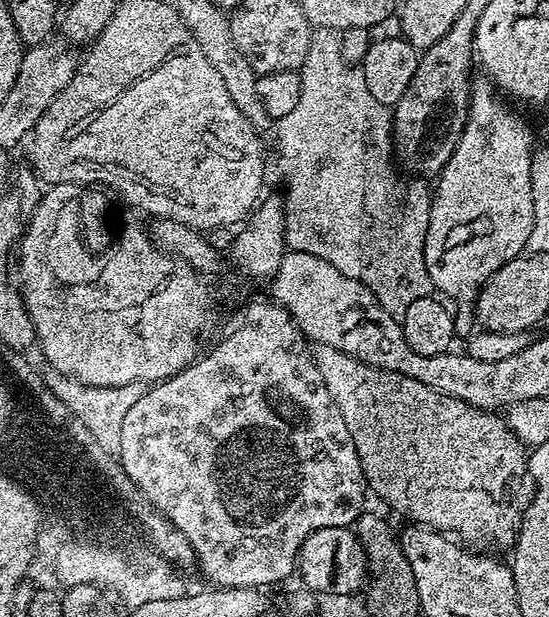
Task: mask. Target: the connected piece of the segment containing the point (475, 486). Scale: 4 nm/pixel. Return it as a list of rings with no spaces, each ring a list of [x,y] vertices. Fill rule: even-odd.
[[[318,344],[312,355],[316,370],[320,370],[320,378],[324,378],[324,386],[328,386],[328,394],[332,394],[332,402],[336,402],[340,410],[340,418],[344,418],[348,426],[348,434],[352,434],[362,473],[373,495],[375,492],[388,507],[406,512],[410,519],[407,521],[432,528],[435,532],[453,534],[463,545],[478,550],[513,549],[522,513],[519,505],[510,504],[510,495],[528,476],[528,449],[518,441],[514,432],[499,426],[478,428],[470,436],[468,416],[479,415],[476,406],[440,394],[440,390],[416,382],[416,378],[404,378],[404,374],[368,366],[332,346]]]

